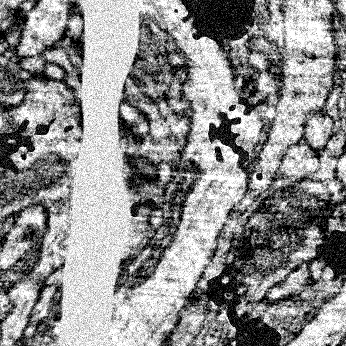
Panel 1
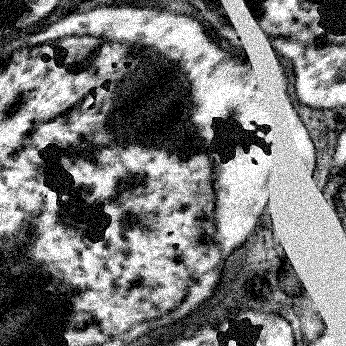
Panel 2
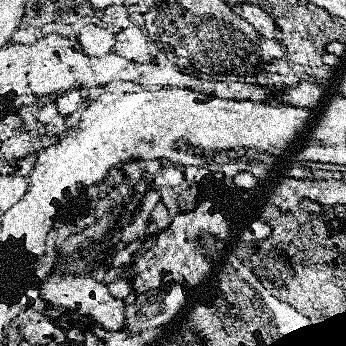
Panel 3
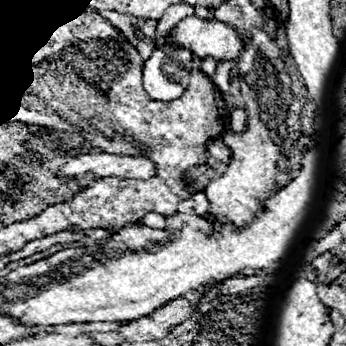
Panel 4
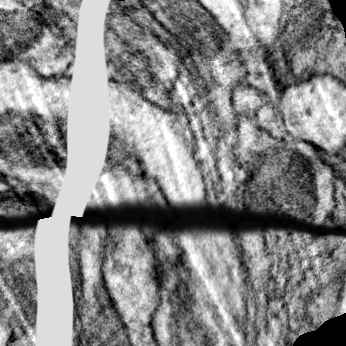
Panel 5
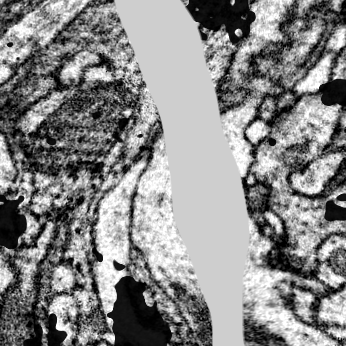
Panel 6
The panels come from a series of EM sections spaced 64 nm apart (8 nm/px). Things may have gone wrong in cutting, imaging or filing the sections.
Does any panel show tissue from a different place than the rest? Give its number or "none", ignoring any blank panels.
2

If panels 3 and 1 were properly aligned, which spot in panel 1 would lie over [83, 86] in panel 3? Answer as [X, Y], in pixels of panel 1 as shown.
[279, 99]

